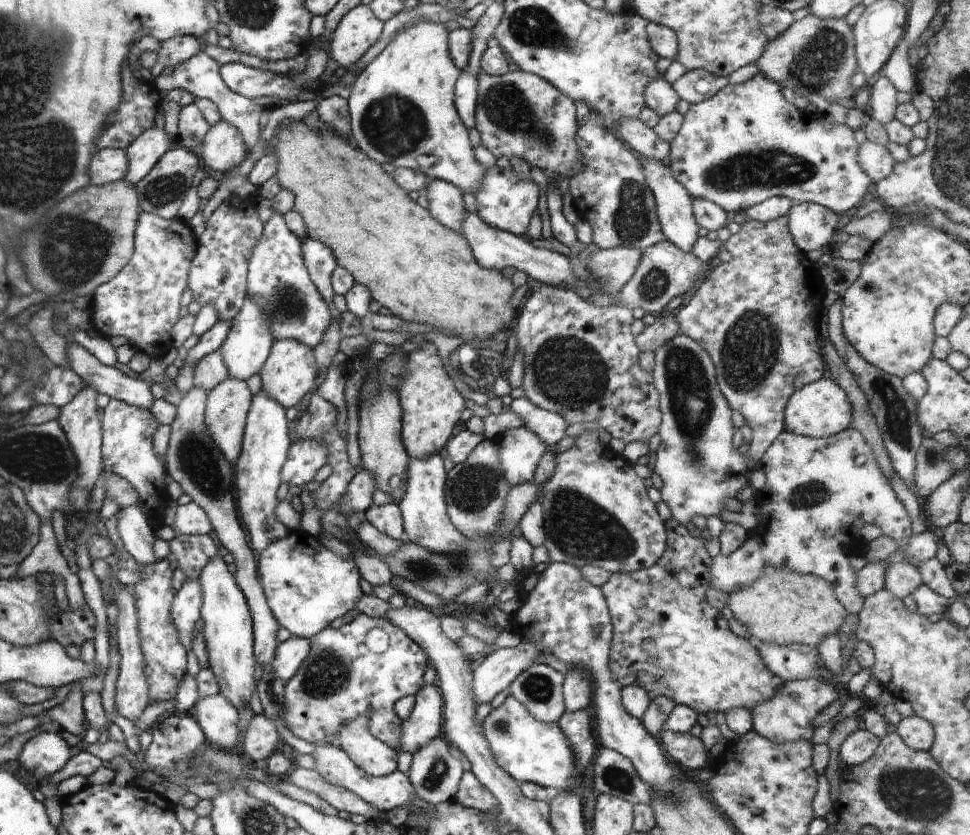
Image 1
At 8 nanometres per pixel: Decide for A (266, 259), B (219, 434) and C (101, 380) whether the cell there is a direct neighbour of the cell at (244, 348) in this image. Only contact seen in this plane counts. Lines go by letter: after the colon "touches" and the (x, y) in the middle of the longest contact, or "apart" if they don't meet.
A: touches (265, 314)
B: touches (236, 378)
C: apart

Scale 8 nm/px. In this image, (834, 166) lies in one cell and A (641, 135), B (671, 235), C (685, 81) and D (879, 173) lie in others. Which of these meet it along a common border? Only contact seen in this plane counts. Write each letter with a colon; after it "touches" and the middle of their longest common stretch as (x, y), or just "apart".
A: touches (668, 151)
B: touches (679, 182)
C: touches (709, 97)
D: touches (859, 164)

